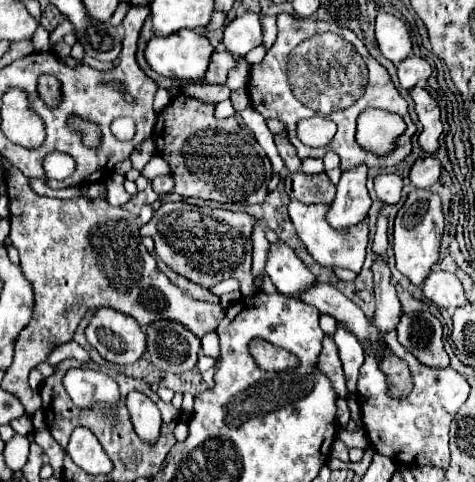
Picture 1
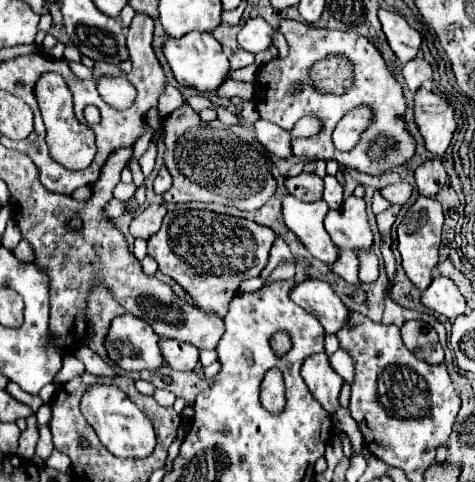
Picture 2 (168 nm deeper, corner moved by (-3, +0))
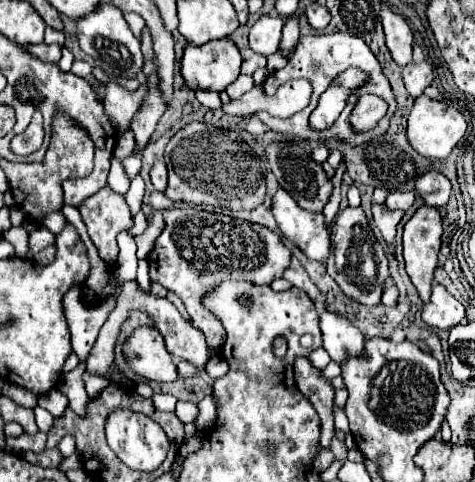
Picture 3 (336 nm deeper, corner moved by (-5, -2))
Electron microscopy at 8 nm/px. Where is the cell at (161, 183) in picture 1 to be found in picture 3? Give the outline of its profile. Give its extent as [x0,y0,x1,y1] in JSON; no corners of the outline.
[150,161,166,191]

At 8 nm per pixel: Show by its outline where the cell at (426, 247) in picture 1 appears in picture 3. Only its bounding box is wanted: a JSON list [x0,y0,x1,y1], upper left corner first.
[404,205,442,303]

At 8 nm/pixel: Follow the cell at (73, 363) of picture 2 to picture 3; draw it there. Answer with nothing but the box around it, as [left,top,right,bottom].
[82,373,110,397]

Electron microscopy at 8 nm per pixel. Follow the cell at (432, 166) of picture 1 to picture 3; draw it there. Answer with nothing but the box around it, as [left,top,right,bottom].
[416,171,450,207]

